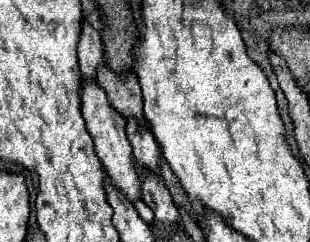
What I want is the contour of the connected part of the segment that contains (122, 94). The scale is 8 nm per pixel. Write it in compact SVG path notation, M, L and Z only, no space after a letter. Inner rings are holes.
M104 67L98 71L96 83L106 91L110 105L118 113L122 113L126 119L136 119L140 121L140 125L146 125L142 113L144 99L138 85L138 77L134 73L130 73L128 77L118 77L108 67Z

